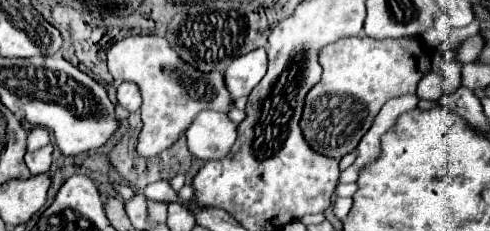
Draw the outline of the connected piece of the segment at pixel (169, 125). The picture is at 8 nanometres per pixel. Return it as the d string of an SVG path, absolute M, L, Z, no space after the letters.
M137 35L117 41L107 53L107 65L115 83L131 81L141 89L143 129L139 133L137 153L143 157L153 157L169 149L179 139L179 135L189 129L197 113L205 109L229 113L235 107L221 71L203 73L195 69L179 57L165 37L159 35Z

